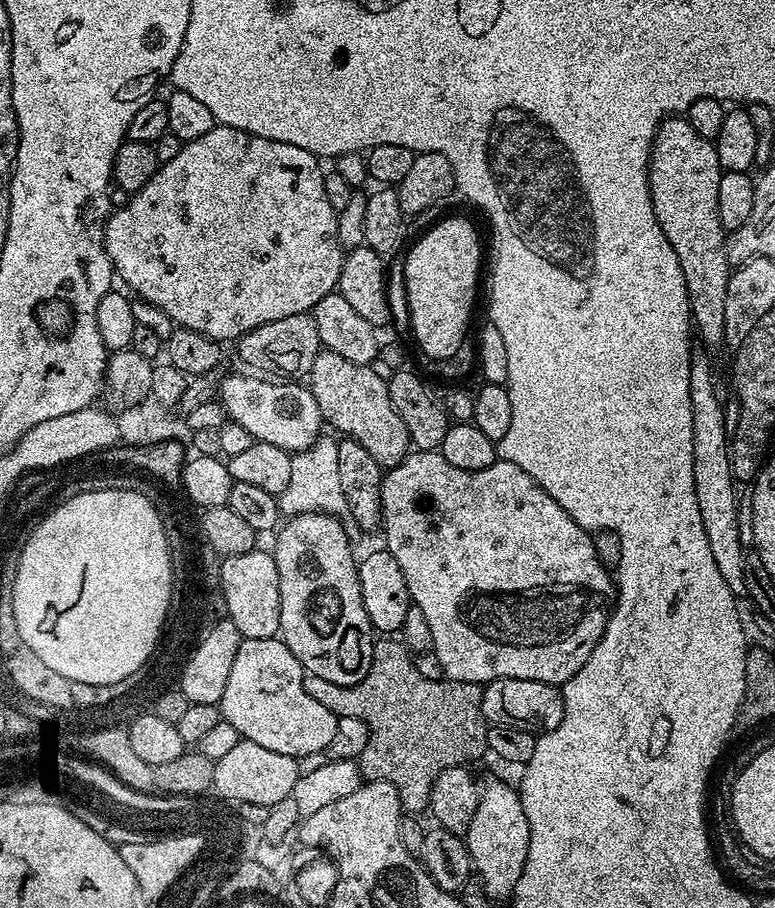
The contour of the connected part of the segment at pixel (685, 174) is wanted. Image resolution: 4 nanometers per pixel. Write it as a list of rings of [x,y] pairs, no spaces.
[[[687,118],[663,120],[652,144],[648,185],[652,209],[662,226],[662,234],[674,246],[682,274],[686,278],[688,305],[694,328],[708,344],[723,345],[725,299],[730,265],[726,247],[726,230],[718,218],[718,182],[722,169],[716,145],[694,131]]]

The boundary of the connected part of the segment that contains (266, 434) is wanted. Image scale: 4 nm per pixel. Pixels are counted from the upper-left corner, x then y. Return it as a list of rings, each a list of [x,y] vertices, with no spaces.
[[[232,374],[225,375],[224,379],[220,384],[220,389],[218,391],[218,402],[224,407],[224,415],[229,420],[238,422],[238,426],[246,426],[246,430],[250,430],[253,441],[259,442],[261,444],[269,444],[270,446],[278,446],[282,450],[286,450],[290,453],[298,453],[312,446],[321,435],[320,428],[322,429],[322,421],[320,419],[320,411],[318,410],[318,402],[314,402],[314,394],[312,389],[305,386],[300,382],[280,382],[284,384],[271,384],[271,379],[265,378],[260,374],[248,374],[252,376],[232,376]]]

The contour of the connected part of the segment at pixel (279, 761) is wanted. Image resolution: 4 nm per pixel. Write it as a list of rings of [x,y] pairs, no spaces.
[[[241,739],[223,758],[214,762],[214,778],[211,791],[224,802],[250,802],[271,809],[291,797],[294,782],[302,774],[297,757],[277,754],[275,750],[266,750],[258,742]]]

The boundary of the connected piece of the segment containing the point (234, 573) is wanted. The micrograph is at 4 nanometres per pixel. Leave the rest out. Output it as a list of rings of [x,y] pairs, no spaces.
[[[257,550],[238,554],[228,559],[224,567],[224,579],[220,595],[227,619],[238,626],[245,640],[270,640],[280,630],[280,595],[278,594],[278,566],[271,551]]]

